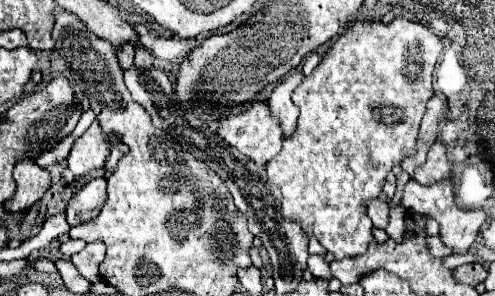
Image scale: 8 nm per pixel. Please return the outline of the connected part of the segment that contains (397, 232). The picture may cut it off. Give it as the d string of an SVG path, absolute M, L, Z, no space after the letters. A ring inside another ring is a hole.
M397 206L393 212L391 212L391 220L389 220L389 226L385 230L389 234L391 240L395 240L397 244L401 244L405 240L405 208L403 206Z

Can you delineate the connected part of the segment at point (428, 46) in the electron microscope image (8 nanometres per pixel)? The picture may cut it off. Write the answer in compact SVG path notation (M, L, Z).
M395 18L391 24L381 24L381 22L363 22L363 20L355 20L353 26L331 46L331 50L323 56L321 64L313 70L311 76L303 78L303 82L299 84L299 88L293 92L293 102L299 106L301 114L299 114L299 130L285 138L283 140L283 148L281 152L271 160L267 162L267 176L273 184L277 184L281 190L283 190L283 216L289 216L289 220L295 220L297 224L301 224L303 232L309 236L309 238L317 238L321 242L321 246L331 252L335 256L335 260L341 260L341 258L355 258L359 254L363 254L369 244L375 244L375 236L373 236L373 224L367 216L367 204L375 198L379 198L379 194L383 192L383 184L385 184L385 178L387 174L391 172L391 168L395 164L401 164L403 158L409 158L409 156L415 156L417 152L417 132L419 132L419 124L421 124L421 118L425 116L427 112L427 104L425 104L425 110L421 114L417 114L417 86L433 86L431 84L431 74L433 74L433 68L437 64L437 58L441 56L441 50L443 50L443 44L441 40L429 30L425 28L423 24L419 22L411 22L413 26L409 26L407 18Z

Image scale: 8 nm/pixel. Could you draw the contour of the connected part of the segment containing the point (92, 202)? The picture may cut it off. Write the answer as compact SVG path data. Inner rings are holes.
M93 178L67 204L67 212L65 212L67 222L71 226L81 226L93 220L101 212L105 202L107 202L107 180Z

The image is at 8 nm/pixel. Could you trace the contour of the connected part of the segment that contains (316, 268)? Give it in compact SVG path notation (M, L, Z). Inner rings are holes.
M311 256L307 268L309 268L309 272L311 272L315 278L323 278L323 280L329 280L329 278L331 278L329 266L325 264L323 256Z

